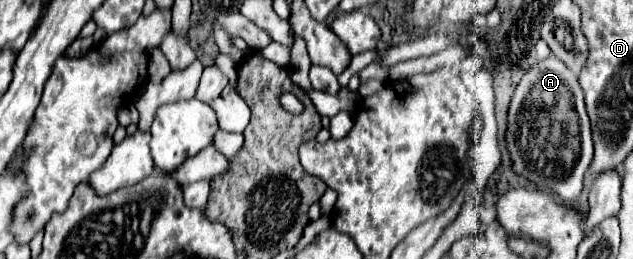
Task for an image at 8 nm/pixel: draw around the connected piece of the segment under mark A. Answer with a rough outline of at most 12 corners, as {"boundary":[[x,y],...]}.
{"boundary":[[555,56],[507,110],[513,172],[571,202],[593,158],[577,76]]}

